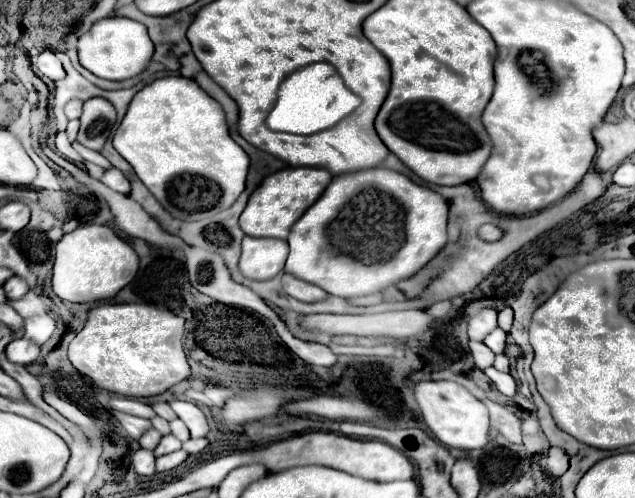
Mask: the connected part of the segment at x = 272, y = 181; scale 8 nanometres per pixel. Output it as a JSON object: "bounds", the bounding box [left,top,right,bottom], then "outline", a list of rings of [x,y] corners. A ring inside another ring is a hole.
{"bounds":[240,168,332,240],"outline":[[[284,168],[266,176],[250,196],[248,206],[240,216],[240,228],[248,236],[286,240],[292,224],[322,196],[330,180],[332,174],[324,172],[324,168]]]}

